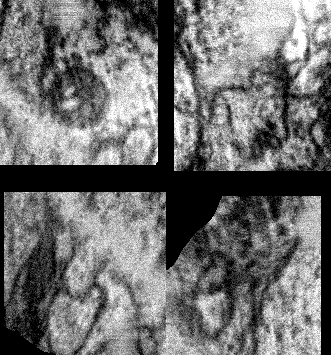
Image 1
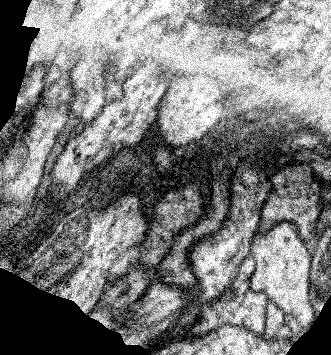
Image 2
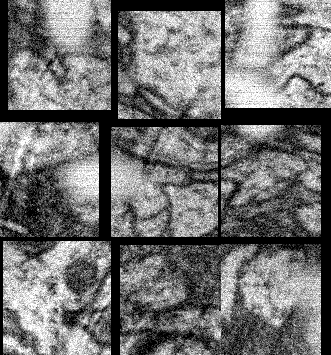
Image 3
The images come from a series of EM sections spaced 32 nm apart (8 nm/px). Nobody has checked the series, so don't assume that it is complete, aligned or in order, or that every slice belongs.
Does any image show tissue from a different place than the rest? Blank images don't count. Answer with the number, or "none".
1

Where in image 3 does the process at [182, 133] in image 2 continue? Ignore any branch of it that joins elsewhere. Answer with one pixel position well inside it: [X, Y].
[274, 287]

